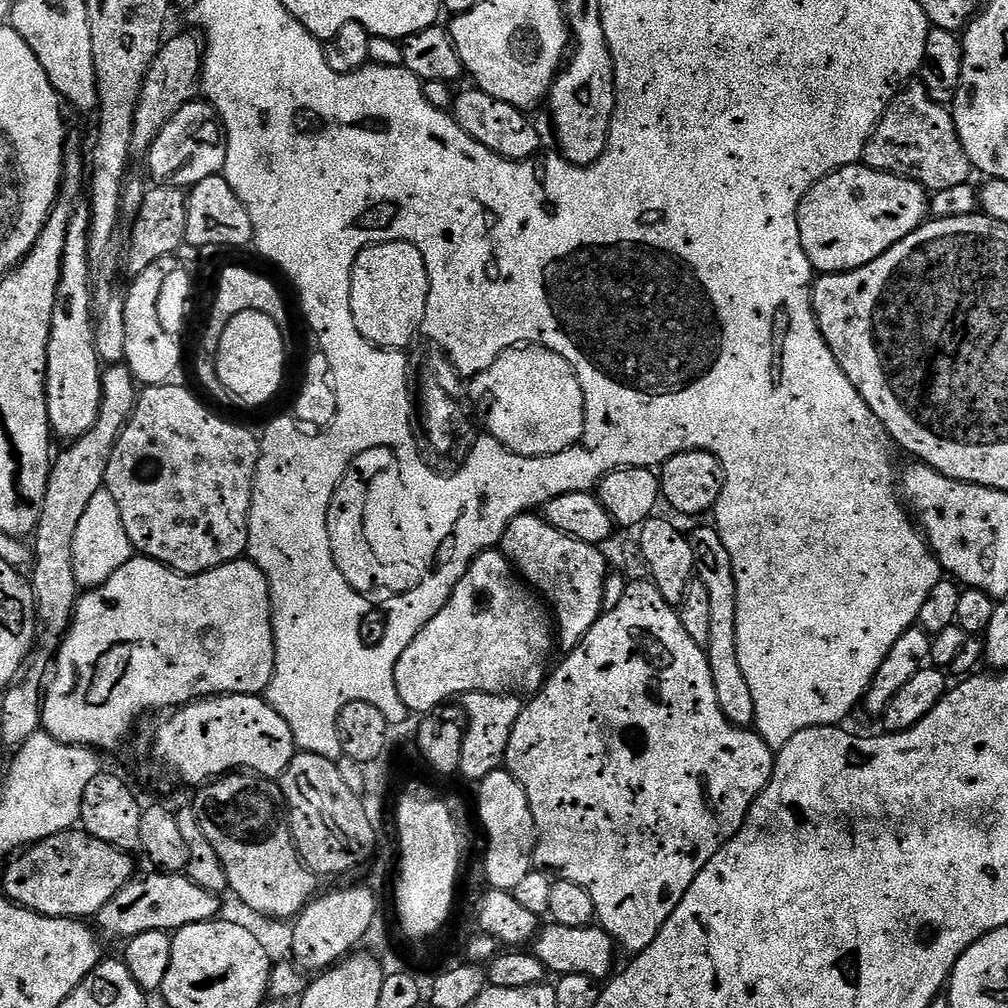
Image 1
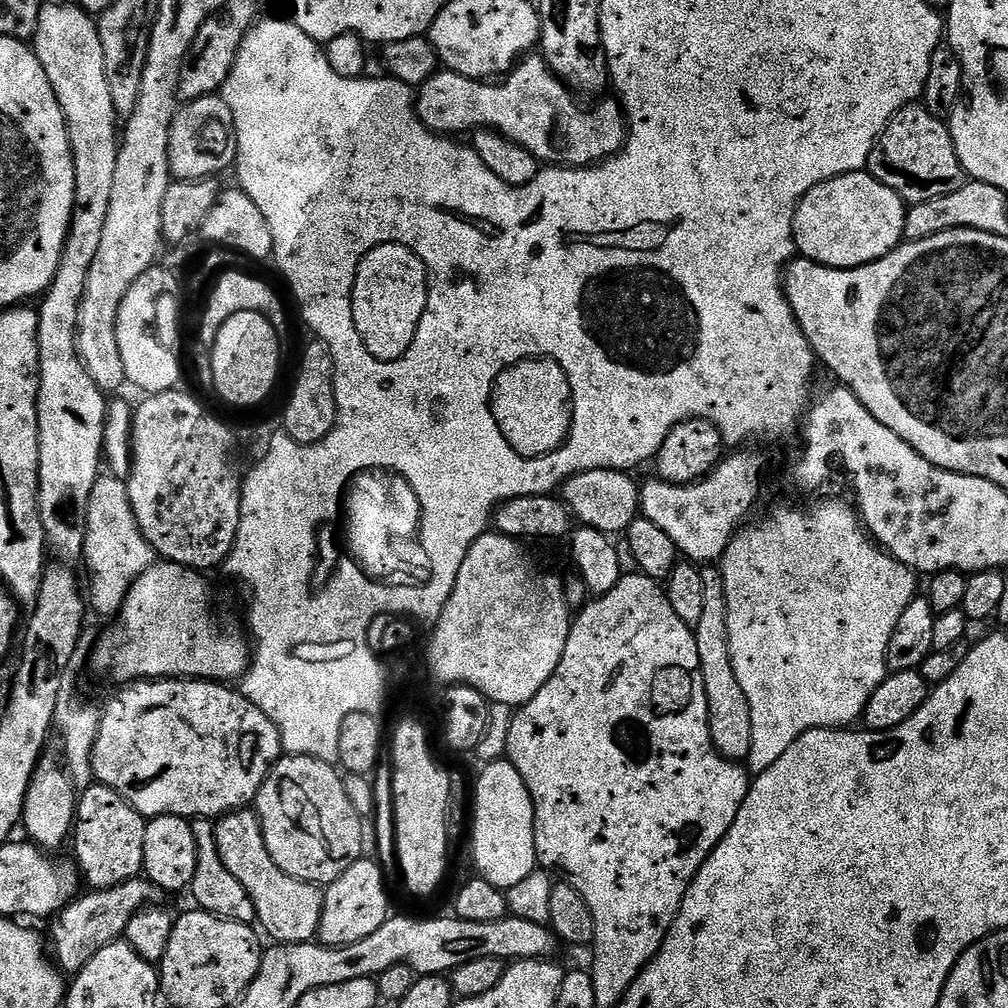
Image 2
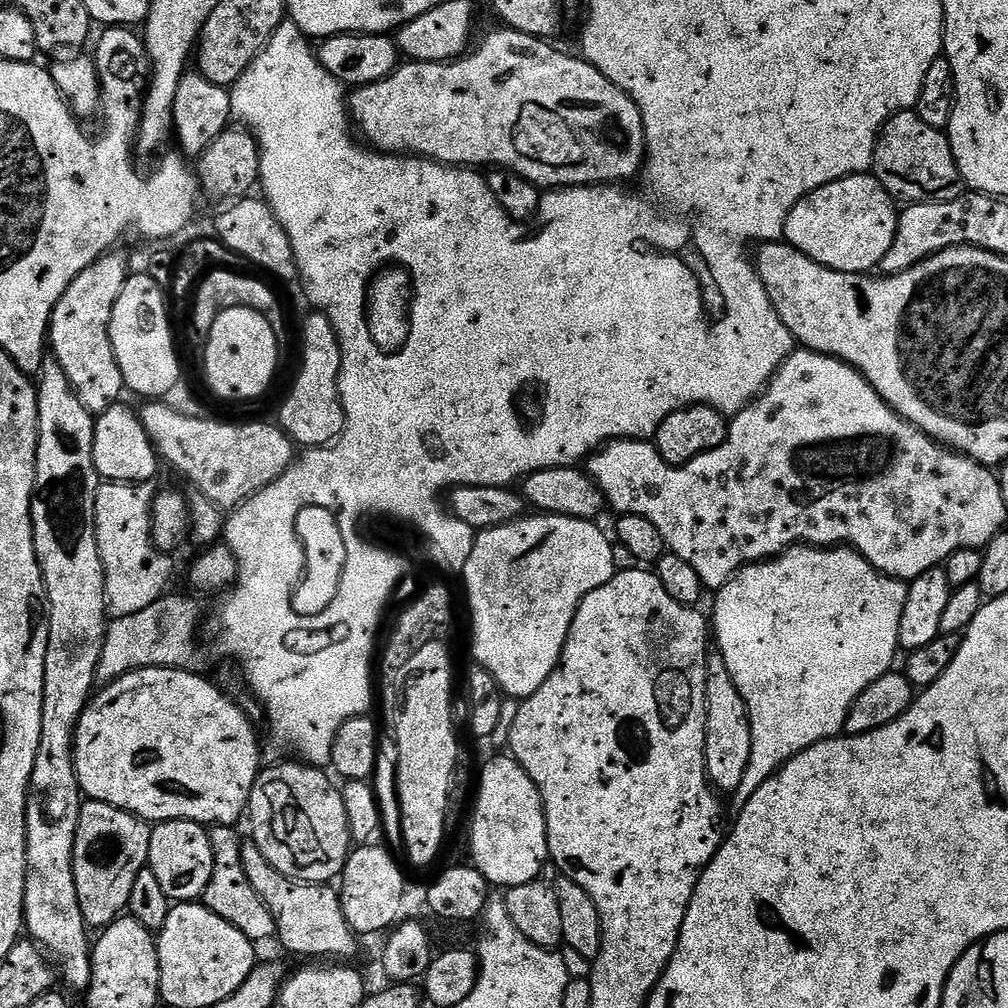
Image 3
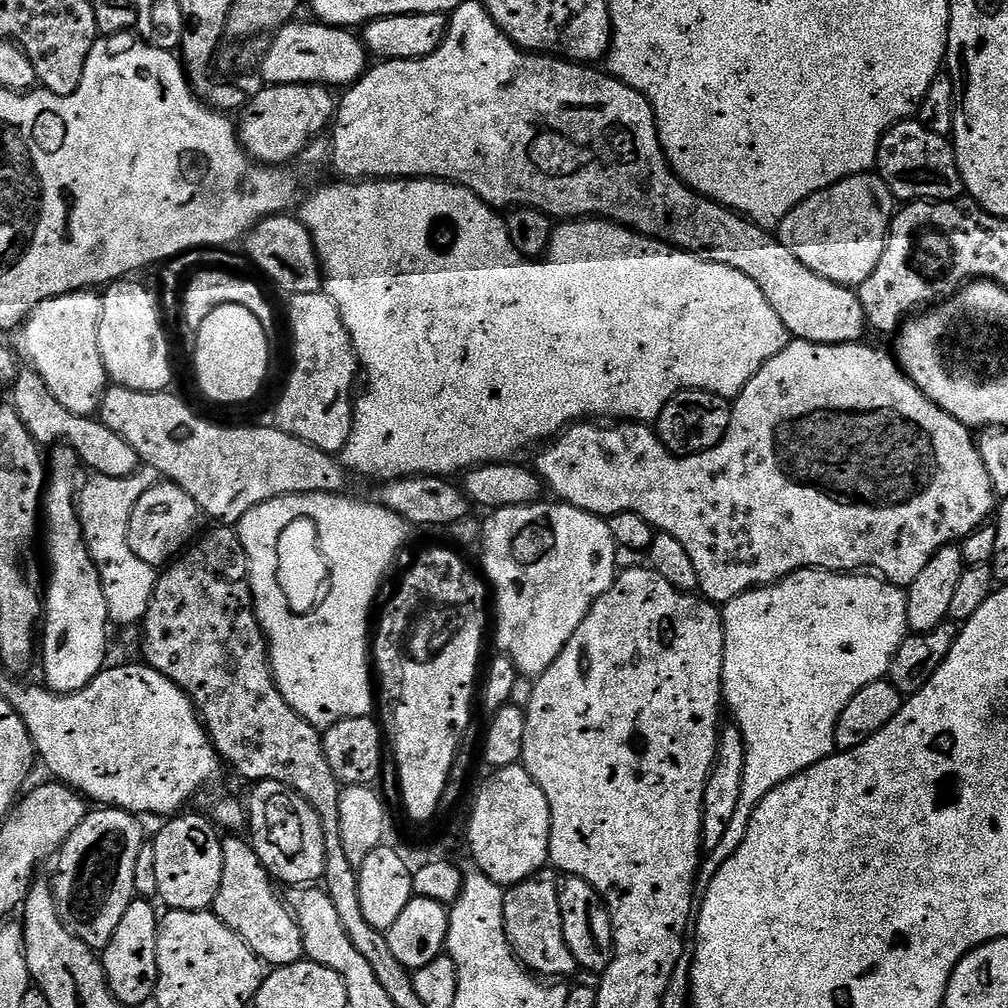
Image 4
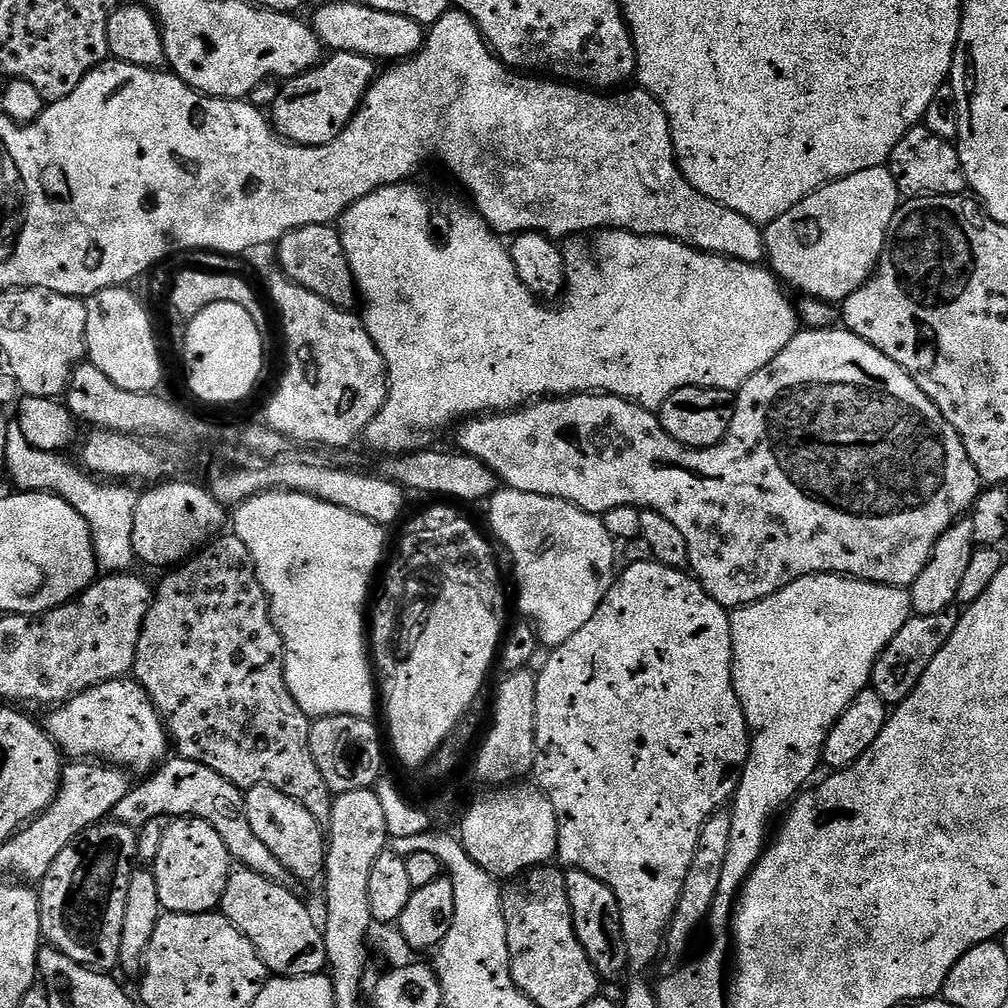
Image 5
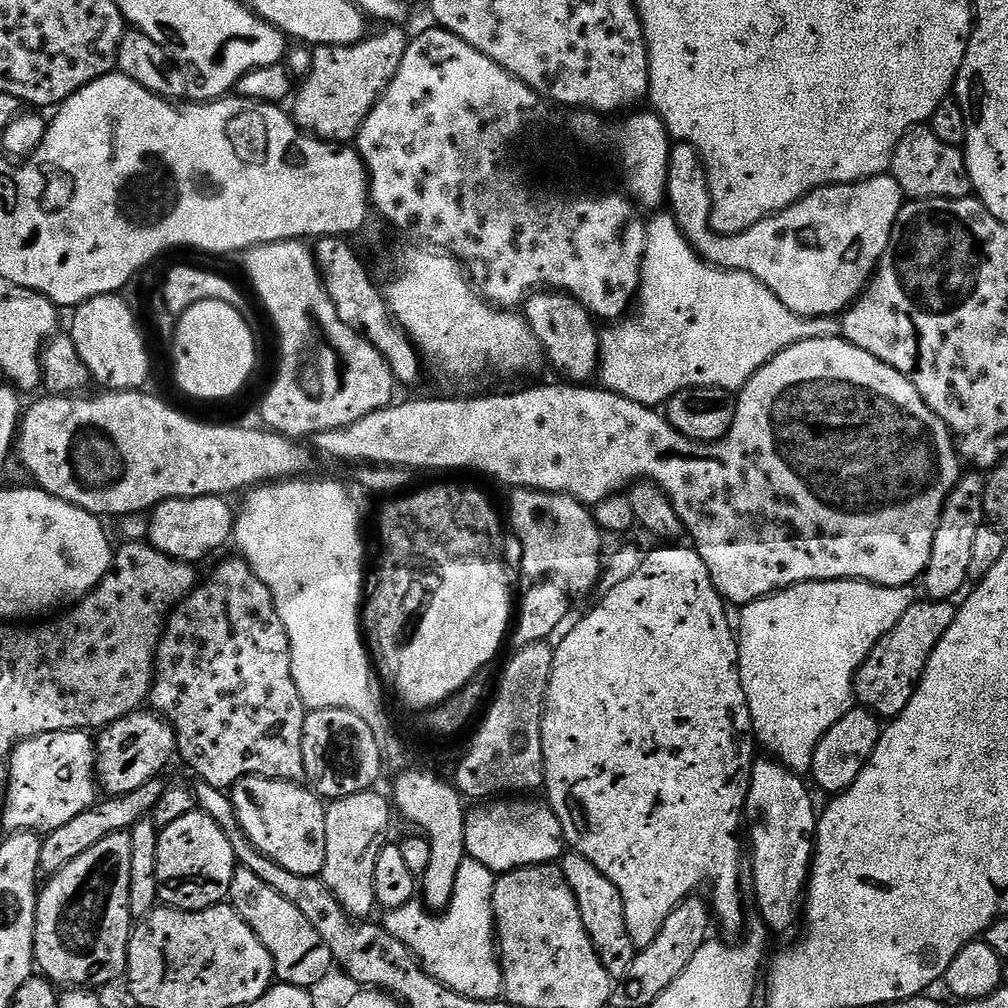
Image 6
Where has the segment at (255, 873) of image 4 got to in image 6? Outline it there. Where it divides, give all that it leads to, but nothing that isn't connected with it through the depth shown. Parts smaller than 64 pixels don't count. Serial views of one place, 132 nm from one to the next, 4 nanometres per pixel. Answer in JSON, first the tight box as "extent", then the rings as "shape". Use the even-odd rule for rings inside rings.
{"extent":[228,867,334,990],"shape":[[[237,867],[230,882],[228,900],[242,922],[246,922],[246,926],[250,926],[254,934],[258,934],[262,946],[270,950],[279,983],[312,990],[315,989],[315,984],[320,984],[327,978],[328,971],[334,968],[330,949],[315,932],[314,926],[310,926],[310,921],[287,898],[282,898],[278,890],[266,886],[266,882],[262,882],[262,878],[257,878],[251,870]]]}

